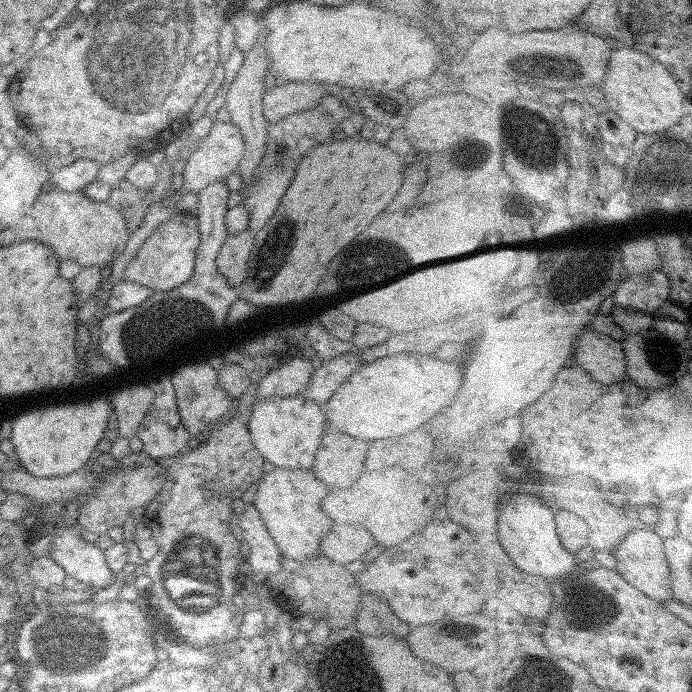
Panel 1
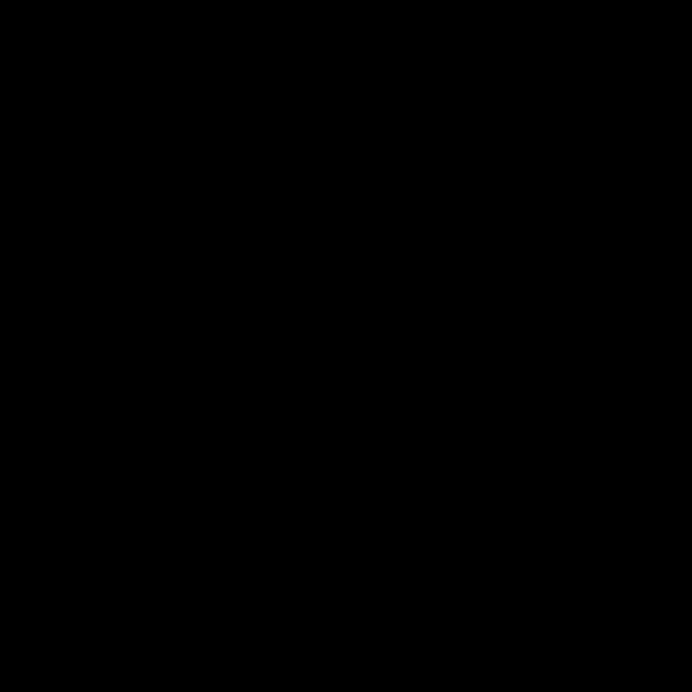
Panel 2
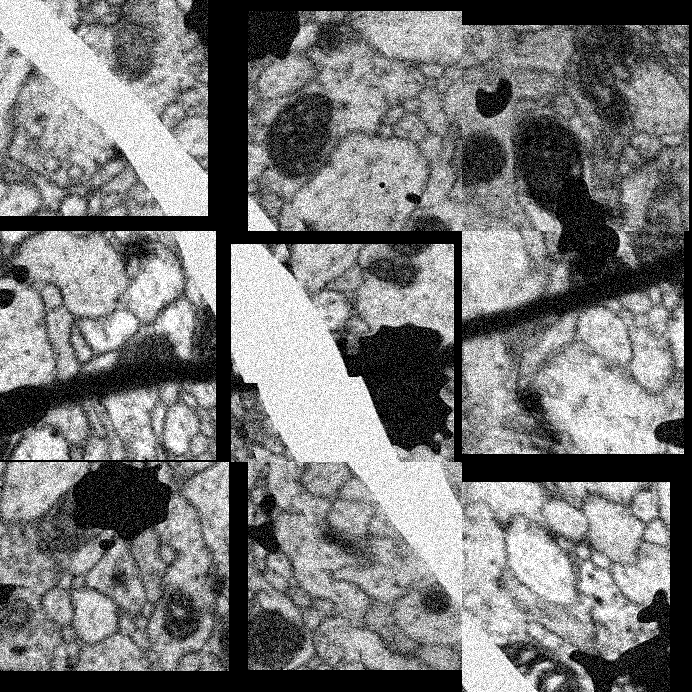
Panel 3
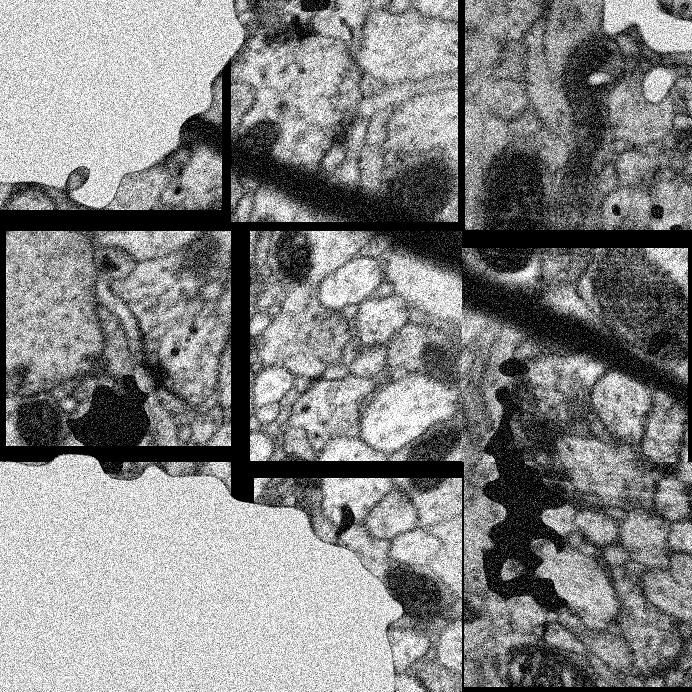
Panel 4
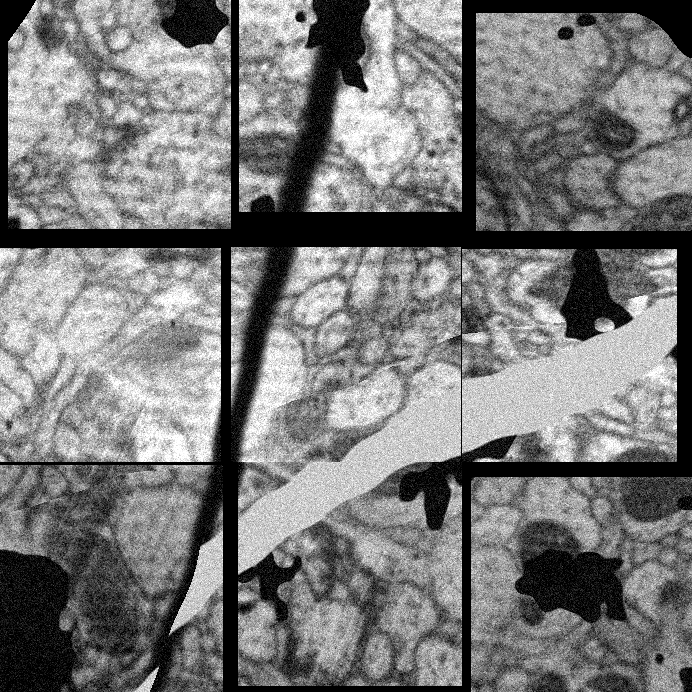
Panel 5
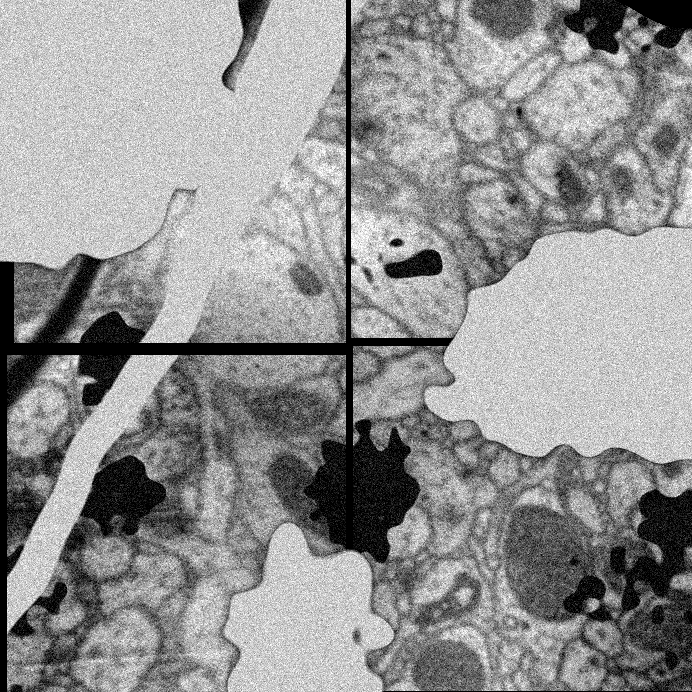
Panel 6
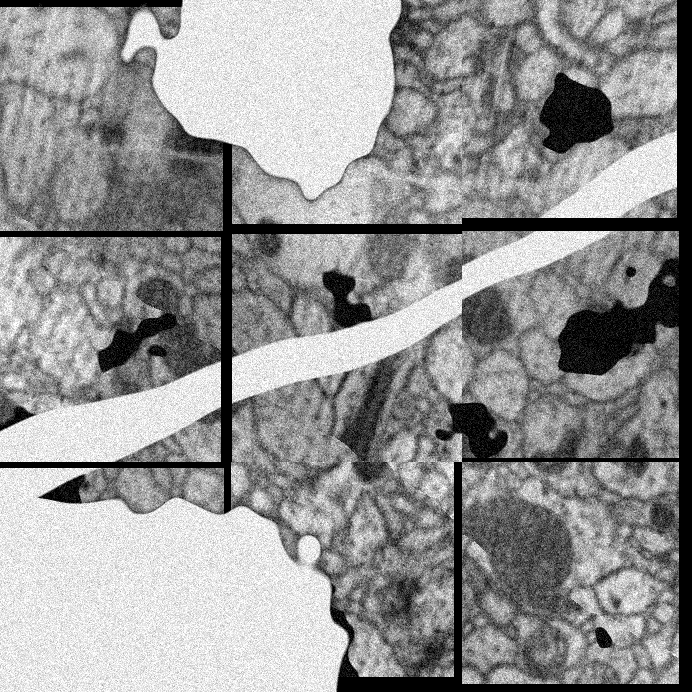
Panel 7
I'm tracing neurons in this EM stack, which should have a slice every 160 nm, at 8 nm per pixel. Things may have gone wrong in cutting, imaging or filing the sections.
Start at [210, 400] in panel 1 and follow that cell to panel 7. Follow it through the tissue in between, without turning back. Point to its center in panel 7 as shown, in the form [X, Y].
[393, 457]

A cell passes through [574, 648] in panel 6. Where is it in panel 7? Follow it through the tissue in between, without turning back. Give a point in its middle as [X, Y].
[629, 590]

